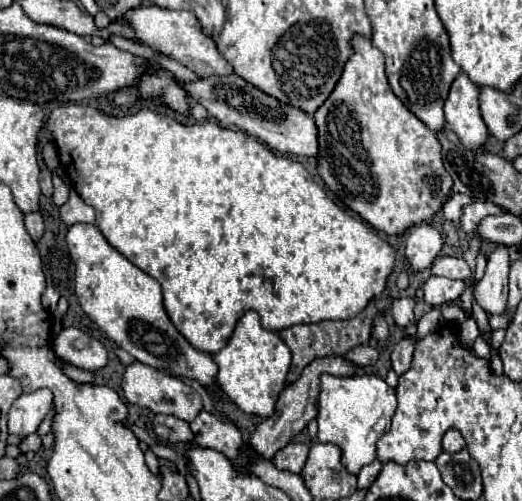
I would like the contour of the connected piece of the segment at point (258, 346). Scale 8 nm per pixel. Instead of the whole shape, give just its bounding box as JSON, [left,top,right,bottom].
[213,311,291,417]

